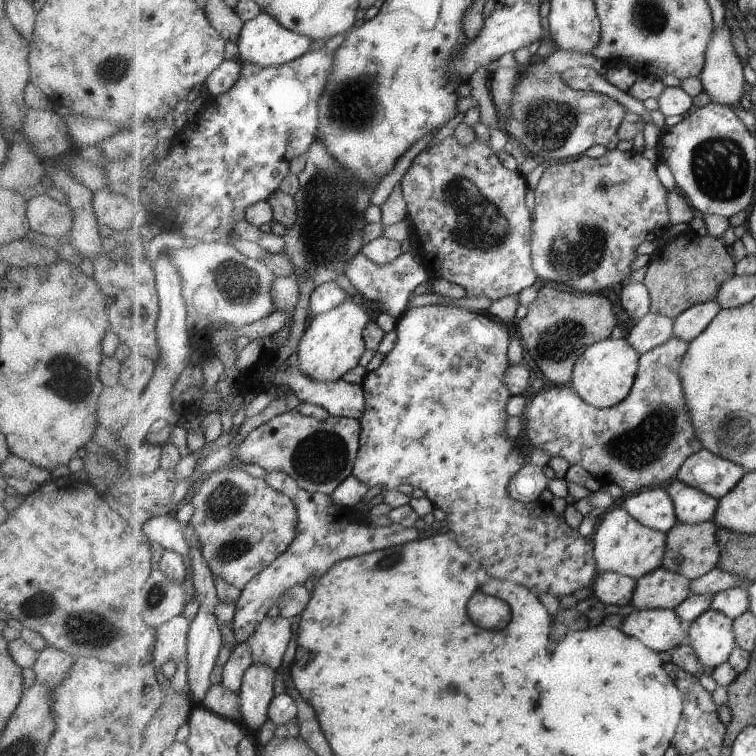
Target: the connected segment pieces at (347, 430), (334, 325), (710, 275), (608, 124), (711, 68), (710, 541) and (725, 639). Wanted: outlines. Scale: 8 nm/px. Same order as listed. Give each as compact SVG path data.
M298 411L285 412L255 429L239 445L235 459L243 463L278 469L298 481L301 489L330 496L349 476L361 449L360 420L330 416L316 420Z
M351 298L330 312L312 317L298 347L299 366L303 373L321 381L337 381L359 366L365 354L365 328L371 323L371 314L355 304Z
M694 232L692 240L688 240L685 236L685 238L679 237L669 241L665 247L650 256L650 262L647 265L648 272L644 278L644 284L650 291L652 301L650 313L660 313L677 319L695 304L716 300L721 286L736 276L736 264L731 256L731 249L725 246L719 237L699 236Z
M542 60L530 64L528 70L520 74L511 100L509 115L503 118L503 131L507 136L513 136L521 145L524 145L535 158L540 157L546 161L553 160L553 162L564 161L565 158L571 158L571 156L585 155L585 152L593 146L607 146L613 140L613 136L616 136L619 126L623 124L627 111L618 101L602 93L577 91L570 88L561 78L561 74L553 71L545 60Z
M724 18L722 26L714 28L714 36L706 51L706 66L700 76L705 92L712 102L719 105L728 105L731 108L739 108L739 100L745 94L745 76L743 76L742 61L734 46L734 29L727 18Z
M713 521L698 524L678 524L668 533L668 544L662 567L693 581L706 576L718 567L722 558L722 548L718 544L718 526Z
M710 609L691 623L687 643L696 651L704 669L727 663L736 648L734 620Z

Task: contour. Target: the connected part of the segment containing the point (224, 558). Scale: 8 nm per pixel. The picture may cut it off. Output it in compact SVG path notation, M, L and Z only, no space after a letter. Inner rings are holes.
M244 471L213 472L205 478L203 487L193 500L196 512L191 520L200 541L201 550L214 576L219 576L243 591L251 580L281 557L295 541L298 526L298 506L285 493L273 489L264 478L253 478Z

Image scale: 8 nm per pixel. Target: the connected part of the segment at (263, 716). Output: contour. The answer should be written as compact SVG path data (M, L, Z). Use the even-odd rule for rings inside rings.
M253 664L244 675L242 681L241 708L243 726L253 733L259 732L263 724L270 720L269 708L276 698L274 685L278 677L273 669L266 665Z

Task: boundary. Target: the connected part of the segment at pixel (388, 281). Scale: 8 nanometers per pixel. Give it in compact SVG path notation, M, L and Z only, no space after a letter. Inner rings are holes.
M413 250L411 254L403 254L394 262L379 265L369 260L369 258L359 252L347 265L345 276L351 281L353 286L367 299L373 300L382 307L382 311L395 319L399 320L406 313L409 304L409 298L413 294L413 290L427 284L430 280L427 269L421 262L417 262L414 256L417 250Z

